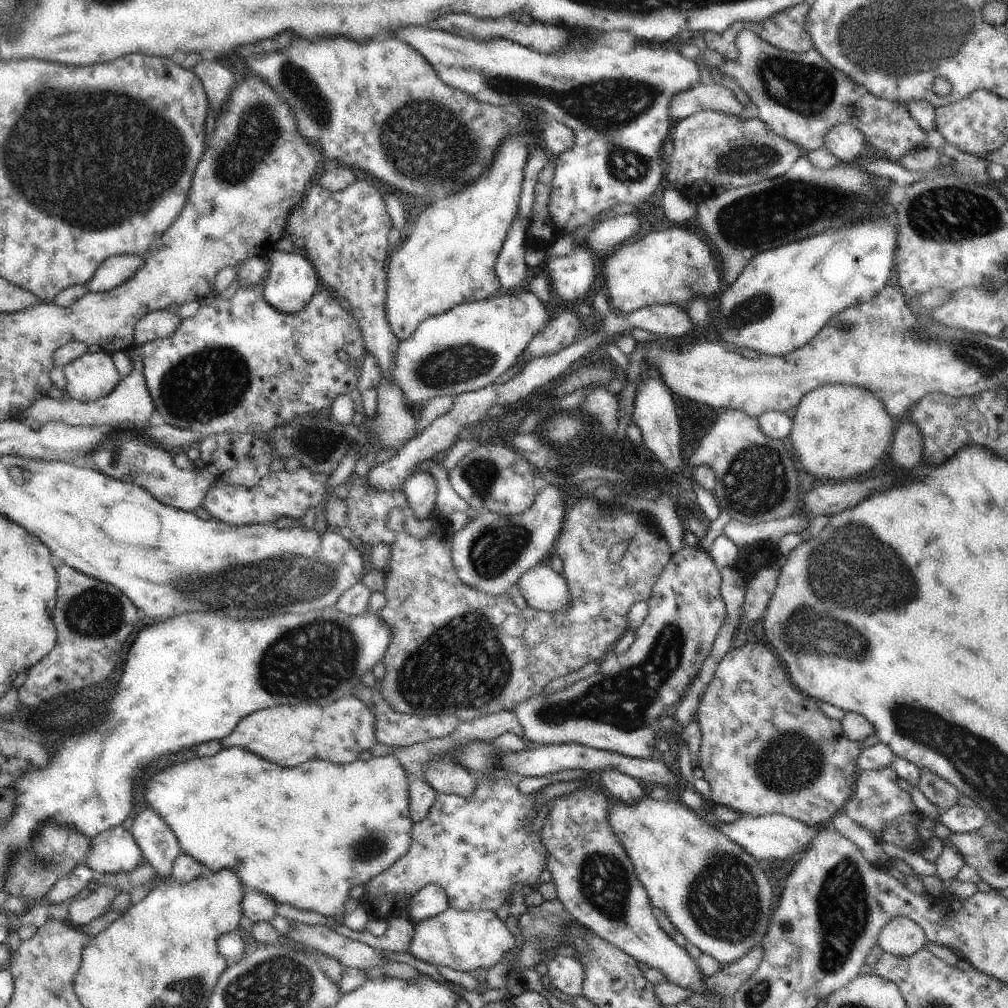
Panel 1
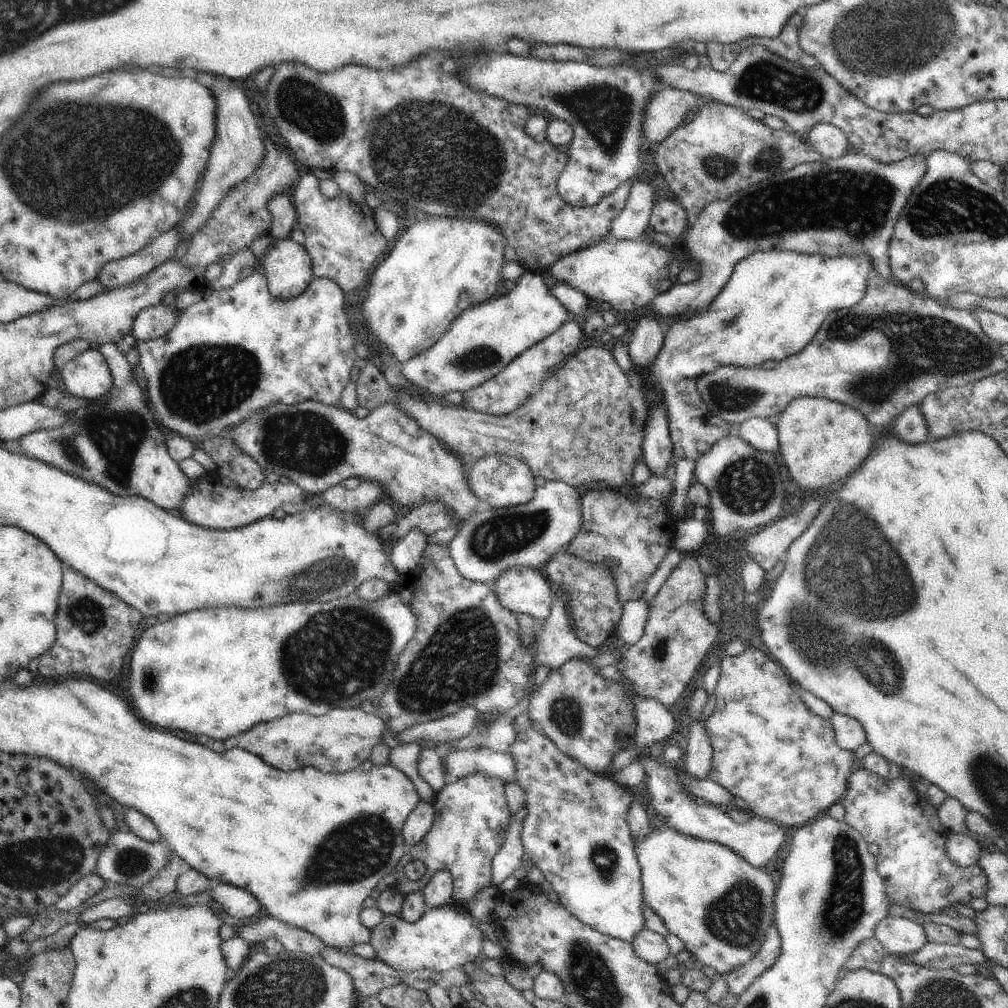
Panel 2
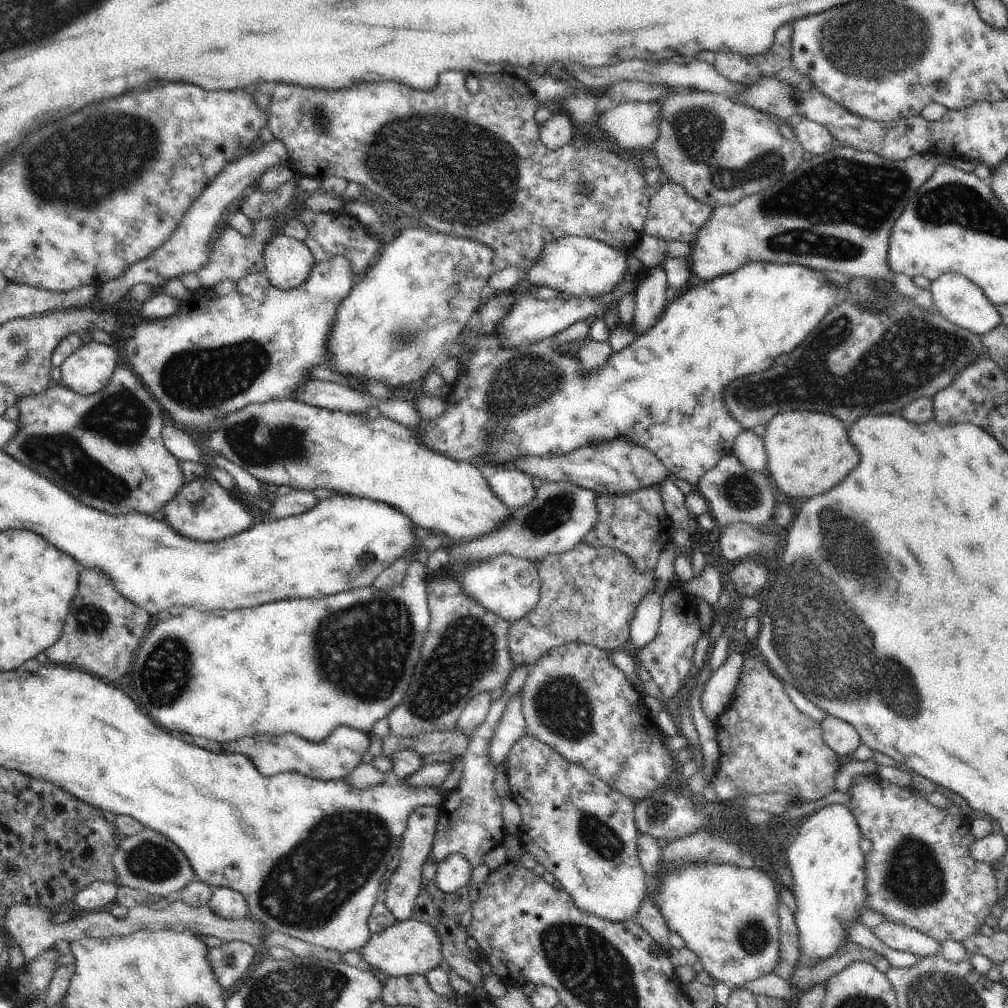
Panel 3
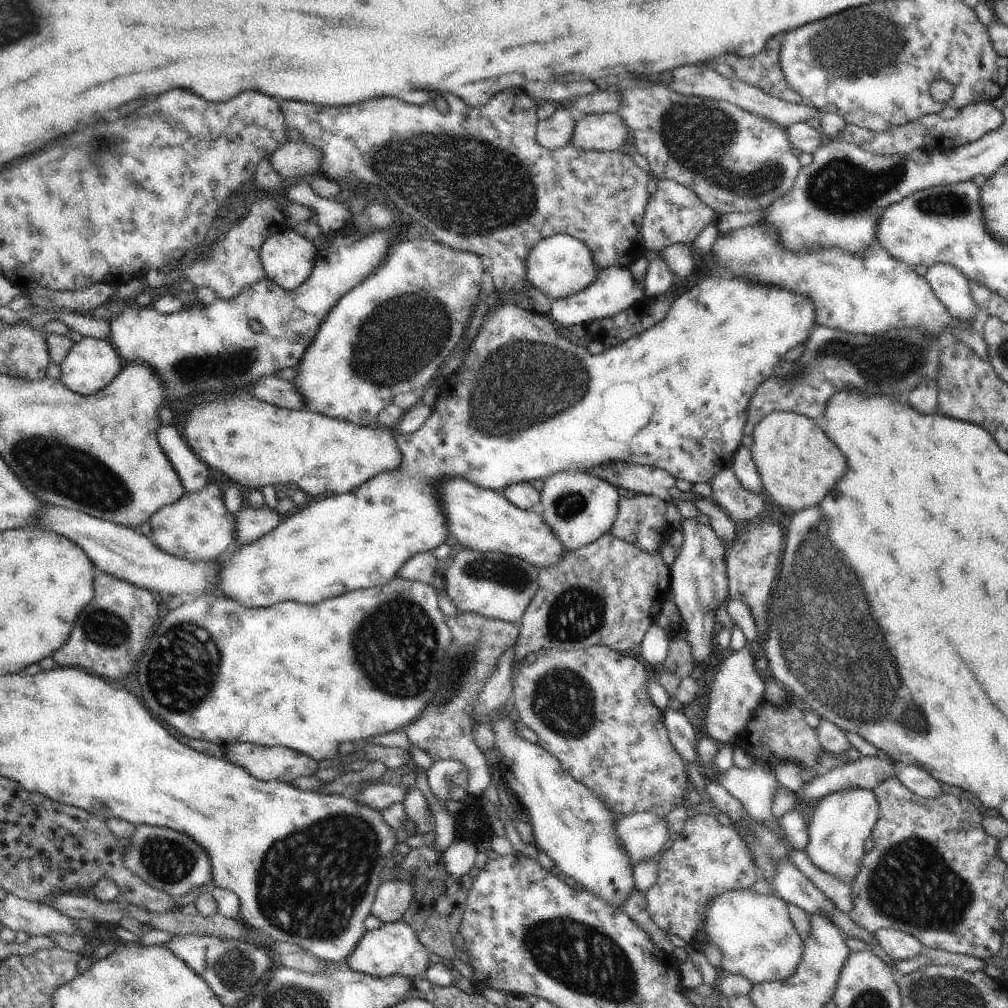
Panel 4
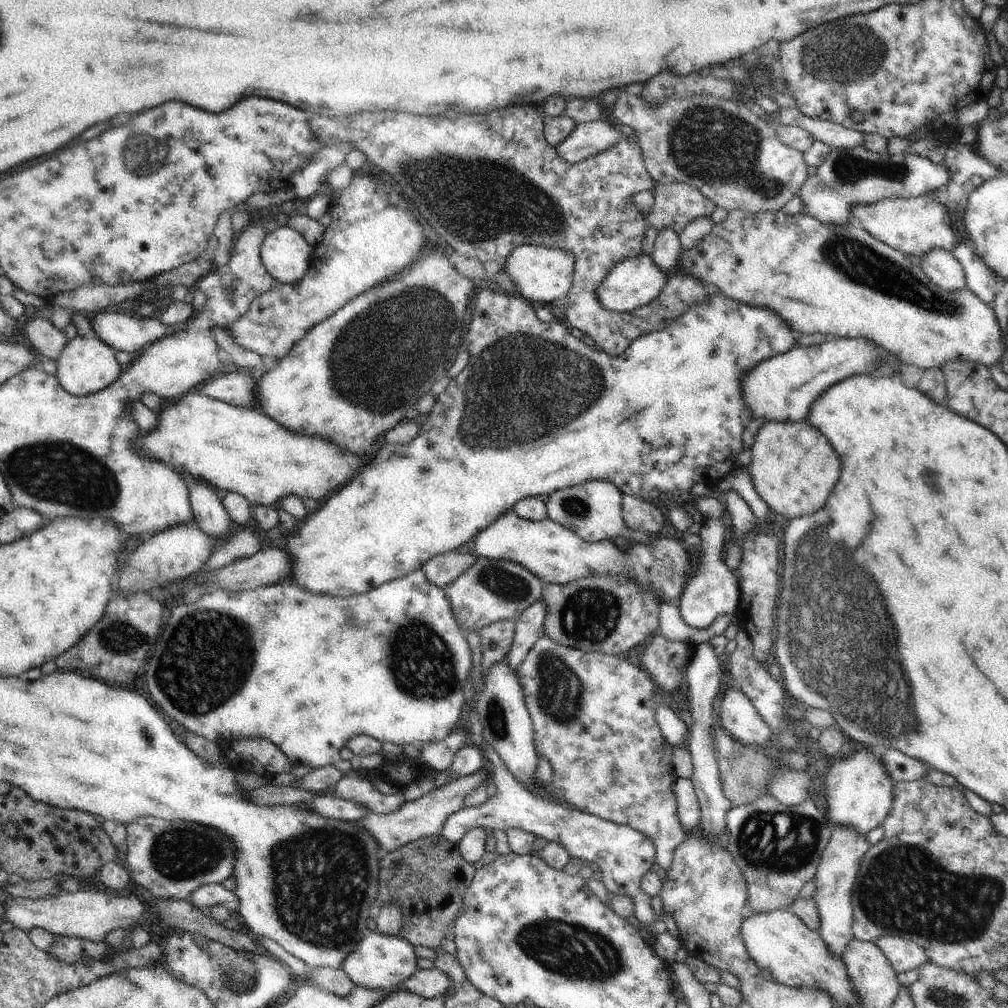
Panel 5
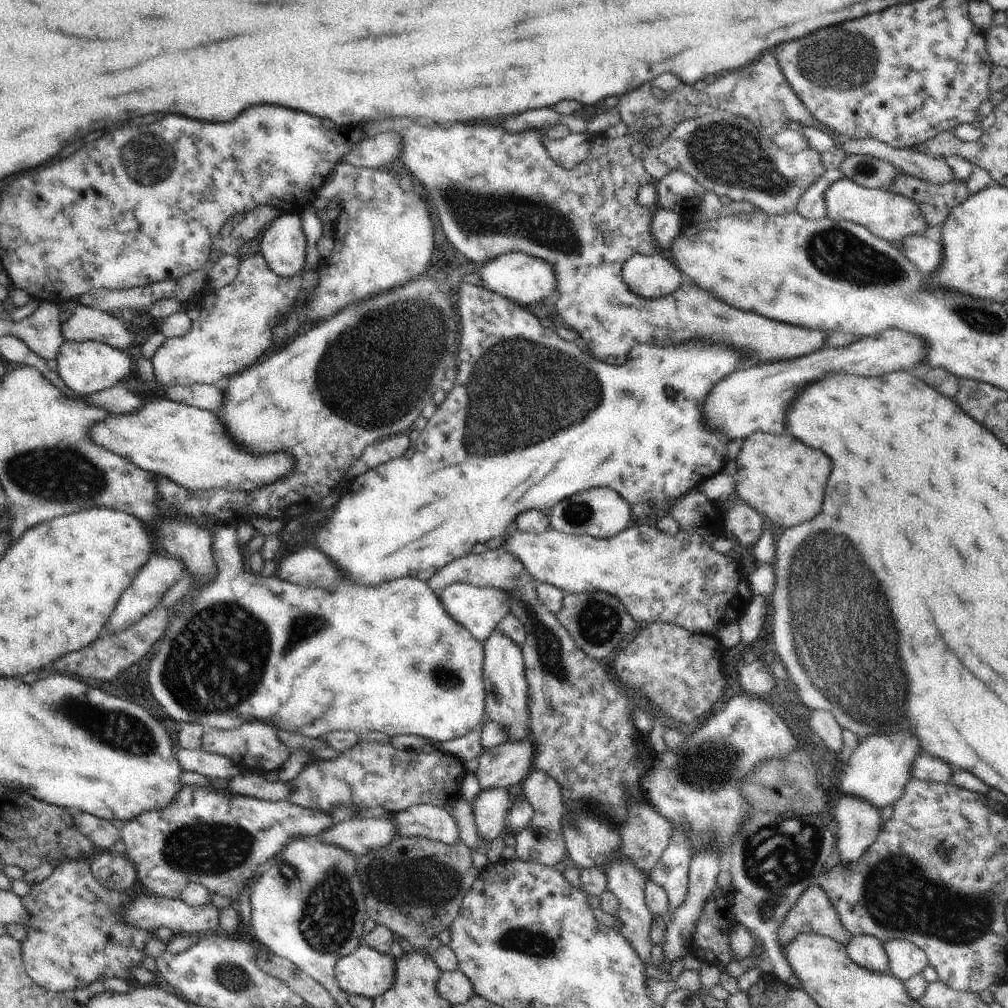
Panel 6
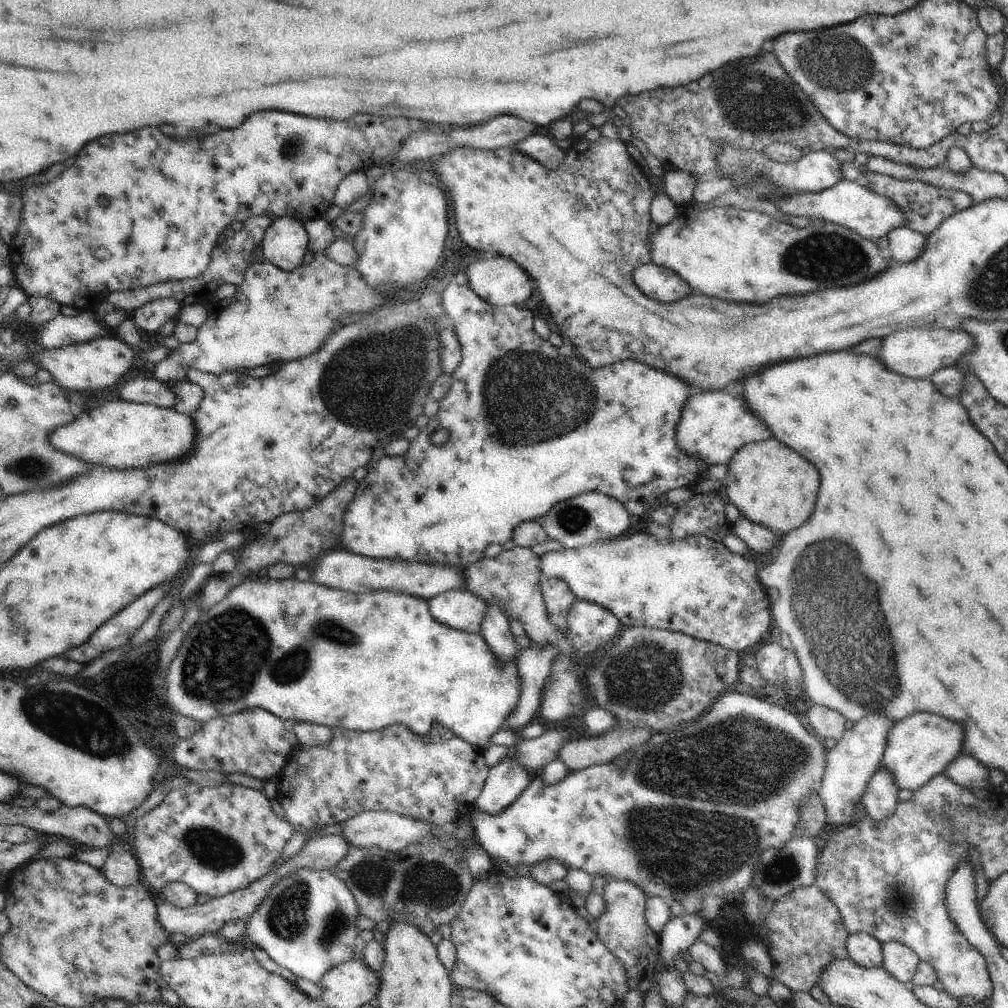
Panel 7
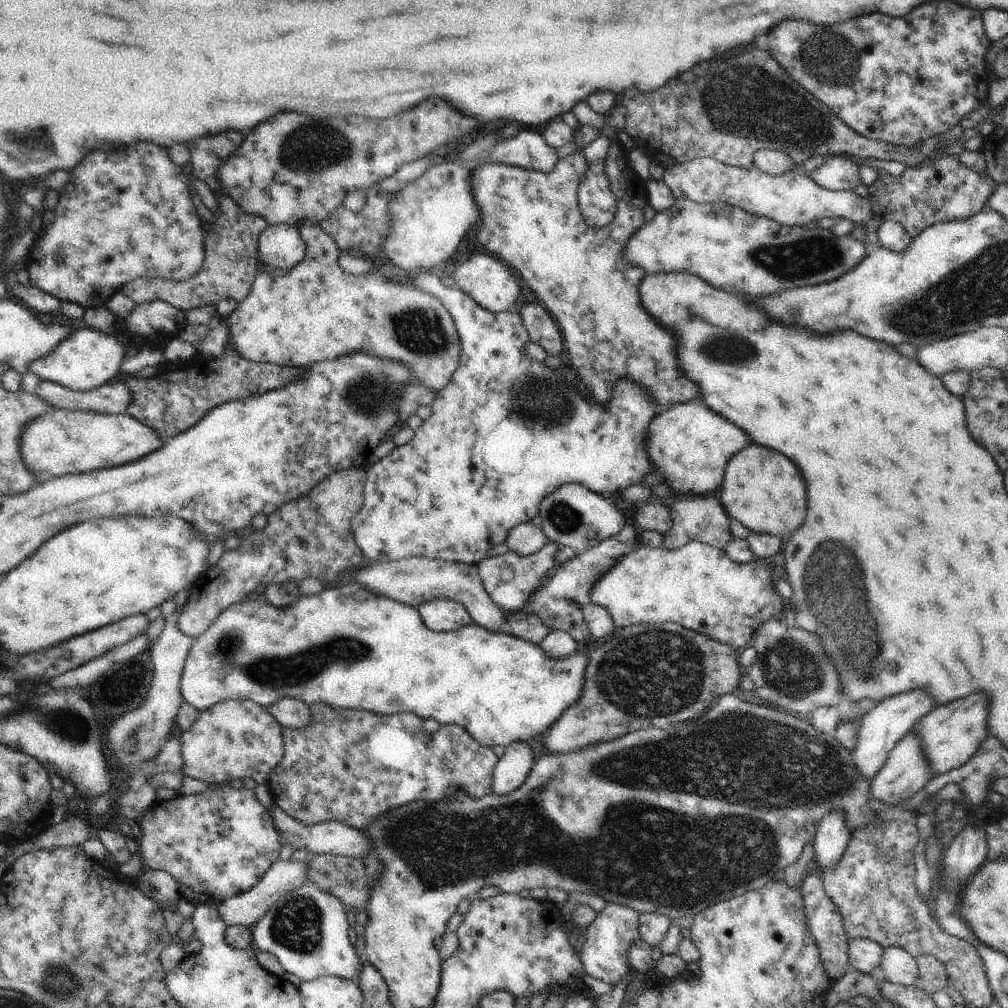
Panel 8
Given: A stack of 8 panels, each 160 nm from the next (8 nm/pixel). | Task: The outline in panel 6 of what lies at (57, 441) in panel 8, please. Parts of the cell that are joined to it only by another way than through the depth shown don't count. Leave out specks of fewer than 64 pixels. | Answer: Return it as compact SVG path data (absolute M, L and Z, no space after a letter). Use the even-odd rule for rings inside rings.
M156 398L146 402L134 414L116 414L94 424L88 438L130 460L138 468L158 472L188 490L226 488L226 490L258 491L266 484L286 478L294 468L294 458L288 452L254 456L242 452L240 444L232 442L224 422L215 411L187 406Z

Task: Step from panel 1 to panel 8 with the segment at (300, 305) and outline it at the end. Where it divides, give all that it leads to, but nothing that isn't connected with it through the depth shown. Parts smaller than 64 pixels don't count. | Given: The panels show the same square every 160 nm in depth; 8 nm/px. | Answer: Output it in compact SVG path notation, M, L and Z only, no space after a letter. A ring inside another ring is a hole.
M289 224L268 225L259 238L260 263L269 269L290 270L305 255L305 241L299 229Z

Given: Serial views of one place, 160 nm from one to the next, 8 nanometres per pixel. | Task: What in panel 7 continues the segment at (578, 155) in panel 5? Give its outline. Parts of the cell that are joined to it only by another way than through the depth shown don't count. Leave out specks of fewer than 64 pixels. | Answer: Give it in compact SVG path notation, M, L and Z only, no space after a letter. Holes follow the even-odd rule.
M530 134L514 145L514 150L556 170L566 158L566 146L544 134Z

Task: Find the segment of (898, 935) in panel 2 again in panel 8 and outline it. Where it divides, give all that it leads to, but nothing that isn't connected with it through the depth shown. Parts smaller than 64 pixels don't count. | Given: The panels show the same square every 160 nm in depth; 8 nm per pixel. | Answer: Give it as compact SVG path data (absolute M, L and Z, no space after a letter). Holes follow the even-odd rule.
M886 947L880 966L871 975L877 981L890 981L897 985L912 986L917 981L917 960L900 947Z

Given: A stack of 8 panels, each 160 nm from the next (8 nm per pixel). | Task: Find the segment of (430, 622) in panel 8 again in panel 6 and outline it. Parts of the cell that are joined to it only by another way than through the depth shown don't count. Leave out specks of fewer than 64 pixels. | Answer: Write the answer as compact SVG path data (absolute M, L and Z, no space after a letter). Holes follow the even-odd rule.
M458 582L448 586L439 596L452 619L464 626L480 643L488 640L496 626L510 613L510 594L504 588L484 588Z

